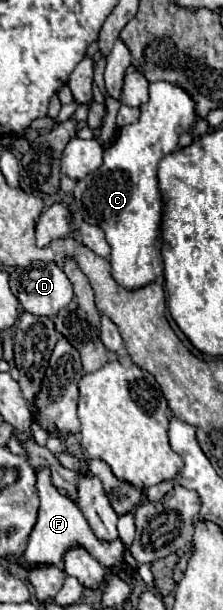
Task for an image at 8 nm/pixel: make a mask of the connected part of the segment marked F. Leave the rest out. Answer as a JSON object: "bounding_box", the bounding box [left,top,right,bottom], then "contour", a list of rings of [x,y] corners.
{"bounding_box":[22,467,122,570],"contour":[[[42,467],[36,471],[36,477],[38,477],[38,495],[40,495],[40,511],[38,511],[38,521],[30,533],[30,539],[28,539],[28,547],[22,555],[24,561],[30,561],[30,563],[50,563],[50,565],[57,565],[60,570],[64,569],[63,555],[64,551],[68,547],[74,547],[74,545],[80,545],[80,547],[86,547],[92,557],[96,557],[102,565],[106,567],[114,567],[120,563],[120,553],[122,553],[122,543],[120,541],[114,541],[110,545],[98,541],[94,537],[94,533],[90,531],[86,519],[82,517],[80,509],[72,503],[70,497],[64,497],[58,493],[58,489],[54,487],[52,483],[52,473],[48,467]]]}

